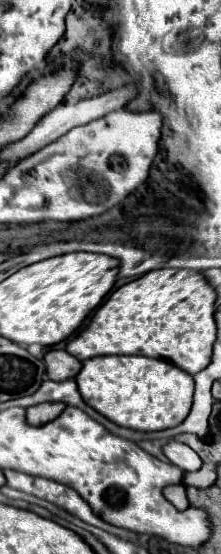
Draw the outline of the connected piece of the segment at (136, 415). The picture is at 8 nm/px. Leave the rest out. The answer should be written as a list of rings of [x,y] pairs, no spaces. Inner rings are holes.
[[[97,356],[83,362],[77,374],[83,400],[119,426],[133,430],[165,430],[181,424],[193,402],[193,376],[179,366],[147,356]]]

